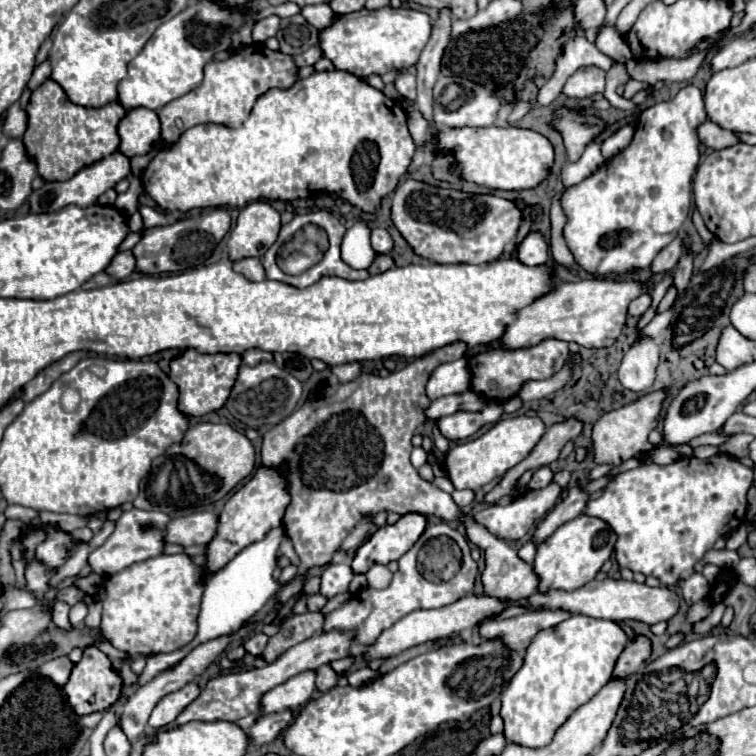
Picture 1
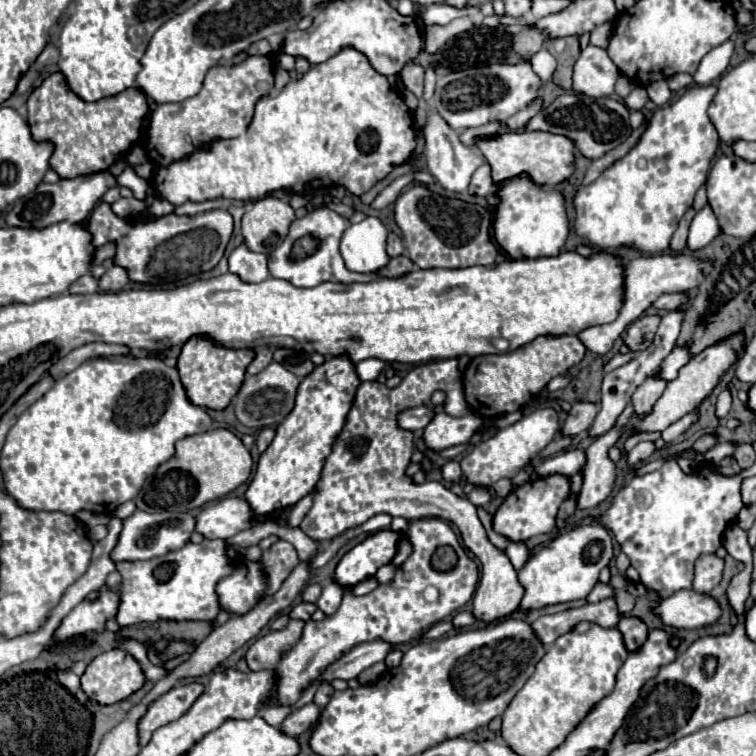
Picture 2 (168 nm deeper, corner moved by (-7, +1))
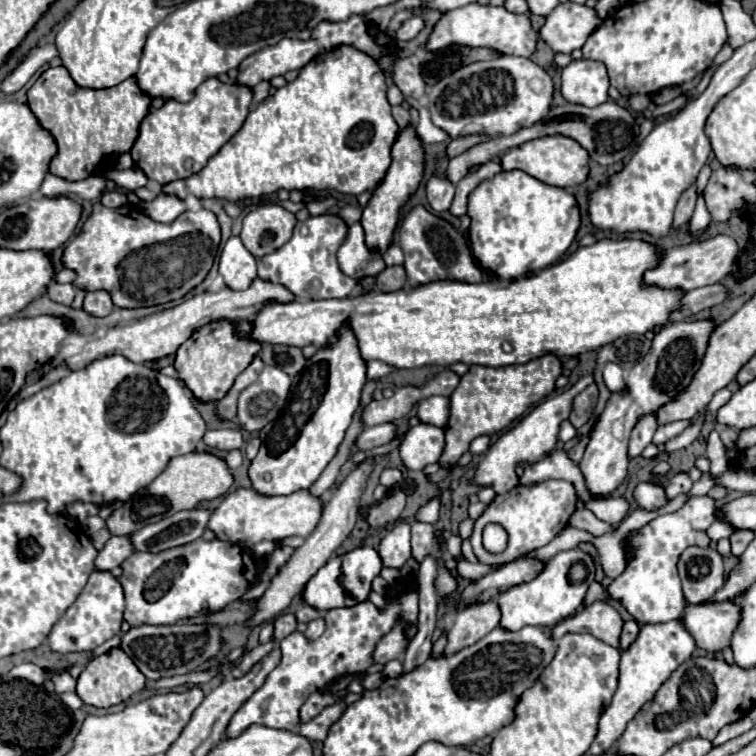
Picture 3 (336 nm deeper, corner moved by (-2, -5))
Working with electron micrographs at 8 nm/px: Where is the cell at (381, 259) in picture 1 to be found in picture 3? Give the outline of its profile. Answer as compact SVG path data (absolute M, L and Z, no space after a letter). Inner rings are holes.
M395 265L395 267L385 267L377 279L375 279L375 285L379 291L397 291L397 289L403 289L407 285L407 275L405 275L405 269L403 265Z

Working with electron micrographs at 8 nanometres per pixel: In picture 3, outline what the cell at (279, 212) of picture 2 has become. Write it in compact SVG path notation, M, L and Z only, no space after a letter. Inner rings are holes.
M259 204L245 215L239 237L255 257L263 257L291 239L295 223L295 215L281 205Z

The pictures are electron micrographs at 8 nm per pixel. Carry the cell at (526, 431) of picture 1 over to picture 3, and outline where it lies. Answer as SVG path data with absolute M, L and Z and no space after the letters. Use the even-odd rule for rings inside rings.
M593 375L584 376L571 389L567 389L565 393L541 401L515 427L511 427L501 437L497 437L493 441L493 445L489 447L489 451L485 453L485 457L479 461L479 465L475 469L473 483L475 485L491 485L495 489L495 493L505 493L505 491L511 491L513 487L517 487L519 485L519 477L515 473L515 467L519 463L535 463L535 461L539 461L543 455L547 455L555 447L557 433L559 433L559 423L569 417L573 397L593 382Z

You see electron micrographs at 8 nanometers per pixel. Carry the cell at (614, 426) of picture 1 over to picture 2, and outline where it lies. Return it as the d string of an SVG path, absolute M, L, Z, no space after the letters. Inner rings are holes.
M734 333L734 337L726 337L726 341L718 341L718 345L710 345L702 353L692 357L692 361L680 369L678 377L666 385L662 397L654 405L654 411L650 415L646 415L642 421L638 421L638 429L640 431L664 431L668 425L682 419L686 413L698 409L700 403L720 383L726 369L736 363L736 357L744 349L744 345L746 345L746 335Z

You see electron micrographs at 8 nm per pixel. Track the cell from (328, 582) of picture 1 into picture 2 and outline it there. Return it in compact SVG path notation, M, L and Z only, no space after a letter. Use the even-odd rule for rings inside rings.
M330 581L324 587L324 591L322 591L322 595L320 595L320 599L318 599L316 605L318 605L318 609L324 615L334 615L336 609L338 609L338 605L340 605L340 601L342 601L342 595L344 595L344 589L340 585L336 585L334 581Z

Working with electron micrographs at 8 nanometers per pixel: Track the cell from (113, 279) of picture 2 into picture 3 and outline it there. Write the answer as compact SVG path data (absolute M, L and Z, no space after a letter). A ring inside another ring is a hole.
M99 289L99 291L89 291L85 301L83 301L83 307L85 311L97 315L97 317L103 317L107 313L111 313L113 309L113 301L111 301L111 295L109 291L105 289Z

